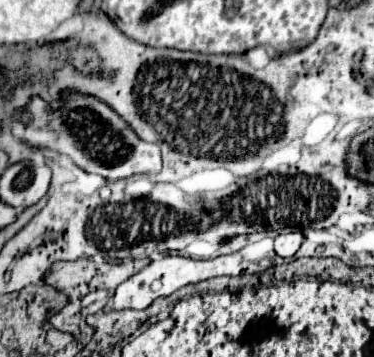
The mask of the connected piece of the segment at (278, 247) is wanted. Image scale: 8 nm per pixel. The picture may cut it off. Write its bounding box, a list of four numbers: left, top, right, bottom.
[275,231,303,259]

